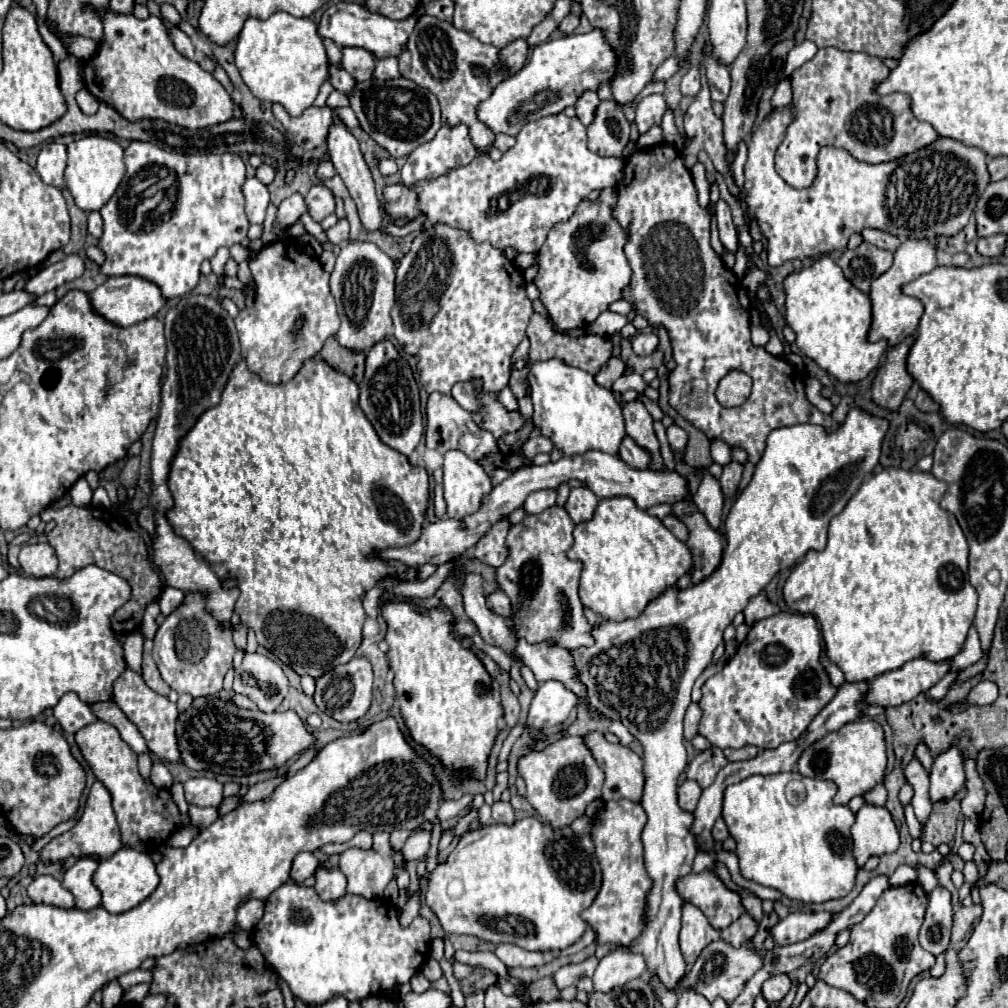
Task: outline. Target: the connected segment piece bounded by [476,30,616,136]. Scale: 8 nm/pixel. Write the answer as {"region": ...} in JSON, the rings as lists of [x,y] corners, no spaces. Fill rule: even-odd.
{"region":[[[592,30],[588,34],[570,34],[546,44],[538,44],[526,66],[506,76],[492,92],[488,100],[478,104],[476,116],[490,130],[504,132],[508,136],[518,136],[520,128],[538,118],[558,114],[566,106],[574,106],[576,98],[584,90],[596,90],[600,82],[610,82],[616,70],[616,56],[604,42],[602,30]]]}

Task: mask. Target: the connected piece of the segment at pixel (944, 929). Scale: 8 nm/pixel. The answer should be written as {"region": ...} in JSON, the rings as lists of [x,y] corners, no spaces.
{"region":[[[938,886],[928,894],[926,918],[920,928],[922,948],[934,956],[946,952],[948,942],[950,942],[950,928],[952,928],[950,892]]]}

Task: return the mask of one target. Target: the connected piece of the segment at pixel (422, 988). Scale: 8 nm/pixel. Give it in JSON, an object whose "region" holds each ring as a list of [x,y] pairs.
{"region":[[[418,972],[418,974],[414,974],[414,976],[412,976],[410,986],[412,986],[412,990],[414,990],[414,992],[422,994],[422,992],[426,992],[426,990],[430,988],[430,980],[428,980],[422,972]]]}

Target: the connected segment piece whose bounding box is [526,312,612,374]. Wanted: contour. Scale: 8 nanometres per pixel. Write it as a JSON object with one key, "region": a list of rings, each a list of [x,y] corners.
{"region":[[[538,312],[532,314],[526,334],[528,334],[530,344],[532,344],[530,352],[528,352],[528,360],[548,360],[548,358],[556,356],[556,358],[562,358],[570,366],[578,366],[590,374],[596,374],[608,362],[608,358],[612,354],[612,344],[608,338],[598,336],[598,334],[582,334],[582,336],[560,334],[560,332],[556,332],[554,324]]]}

